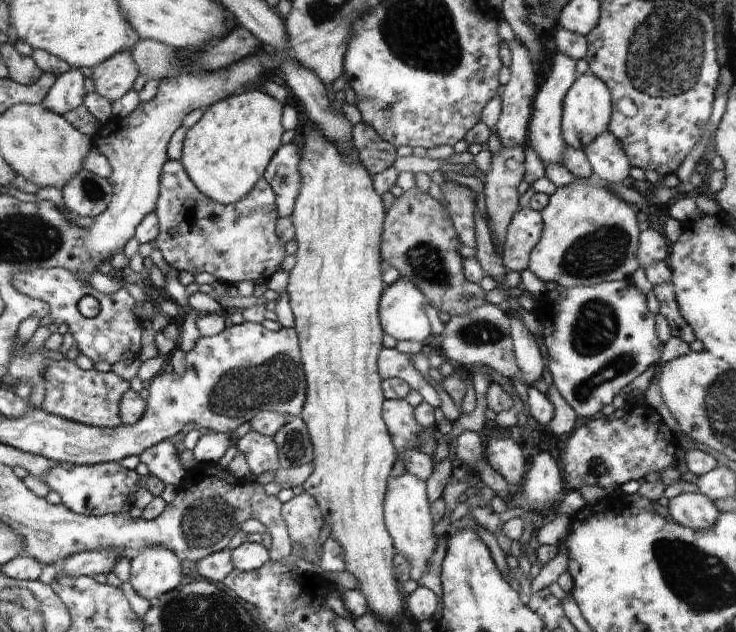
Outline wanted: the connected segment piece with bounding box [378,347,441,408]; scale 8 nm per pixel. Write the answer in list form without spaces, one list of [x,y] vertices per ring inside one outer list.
[[[396,347],[381,351],[378,372],[381,373],[381,378],[384,380],[386,378],[401,378],[410,389],[420,392],[422,400],[434,408],[441,405],[438,392],[412,364],[412,356],[401,353]]]

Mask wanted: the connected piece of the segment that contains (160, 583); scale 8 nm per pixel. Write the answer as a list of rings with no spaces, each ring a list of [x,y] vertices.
[[[147,547],[133,557],[131,581],[144,598],[155,601],[181,587],[182,559],[170,548]]]

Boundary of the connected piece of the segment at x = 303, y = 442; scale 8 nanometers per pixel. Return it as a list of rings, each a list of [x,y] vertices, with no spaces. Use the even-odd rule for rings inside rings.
[[[300,416],[290,422],[286,422],[273,439],[280,449],[278,460],[282,468],[296,468],[308,464],[313,460],[313,446],[304,424],[304,420]]]

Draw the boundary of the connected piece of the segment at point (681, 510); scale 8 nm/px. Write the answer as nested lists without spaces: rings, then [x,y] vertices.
[[[680,493],[669,501],[672,519],[694,531],[712,528],[720,516],[716,503],[702,493]]]

